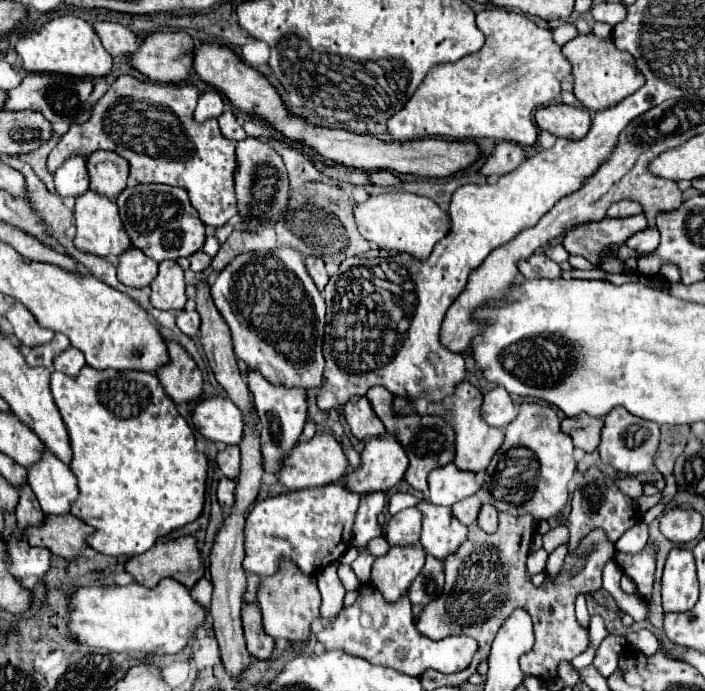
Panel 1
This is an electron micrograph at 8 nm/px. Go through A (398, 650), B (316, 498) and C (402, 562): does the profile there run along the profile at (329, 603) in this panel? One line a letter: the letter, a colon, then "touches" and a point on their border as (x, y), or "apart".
A: touches (336, 616)
B: touches (326, 566)
C: apart

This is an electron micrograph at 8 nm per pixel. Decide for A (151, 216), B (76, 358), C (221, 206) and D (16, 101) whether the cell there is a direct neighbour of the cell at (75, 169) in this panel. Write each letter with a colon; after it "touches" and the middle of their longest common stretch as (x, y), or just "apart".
A: apart
B: apart
C: touches (67, 158)
D: apart

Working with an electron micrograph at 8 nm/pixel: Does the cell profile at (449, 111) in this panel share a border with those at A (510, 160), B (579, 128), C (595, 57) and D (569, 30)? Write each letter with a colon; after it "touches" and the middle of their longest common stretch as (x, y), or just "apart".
A: touches (513, 142)
B: touches (536, 109)
C: touches (567, 60)
D: touches (554, 40)

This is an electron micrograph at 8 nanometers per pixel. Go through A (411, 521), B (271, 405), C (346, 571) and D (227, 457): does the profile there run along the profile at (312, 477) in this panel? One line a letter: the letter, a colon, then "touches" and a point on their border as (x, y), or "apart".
A: apart
B: touches (285, 456)
C: apart
D: apart

